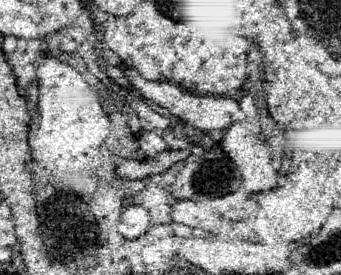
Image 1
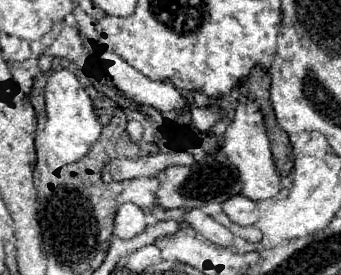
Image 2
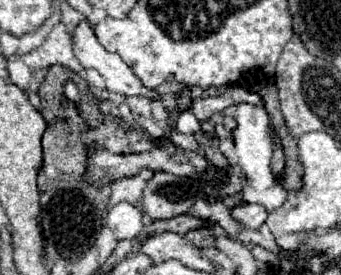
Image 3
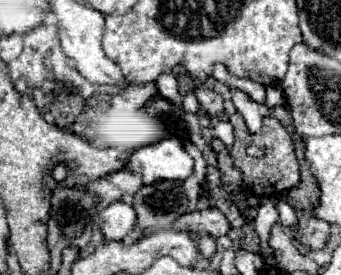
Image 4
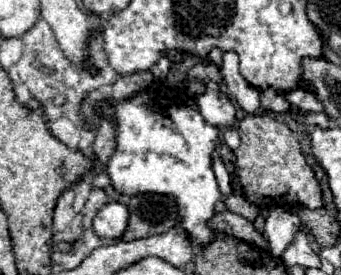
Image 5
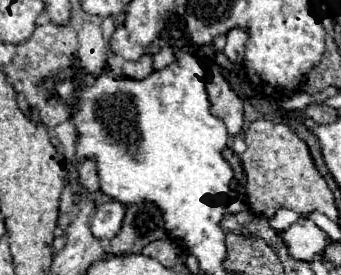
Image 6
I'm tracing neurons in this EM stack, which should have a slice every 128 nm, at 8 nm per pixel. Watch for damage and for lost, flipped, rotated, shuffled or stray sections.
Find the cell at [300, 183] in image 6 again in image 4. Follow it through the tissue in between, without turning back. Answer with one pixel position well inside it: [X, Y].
[279, 168]

